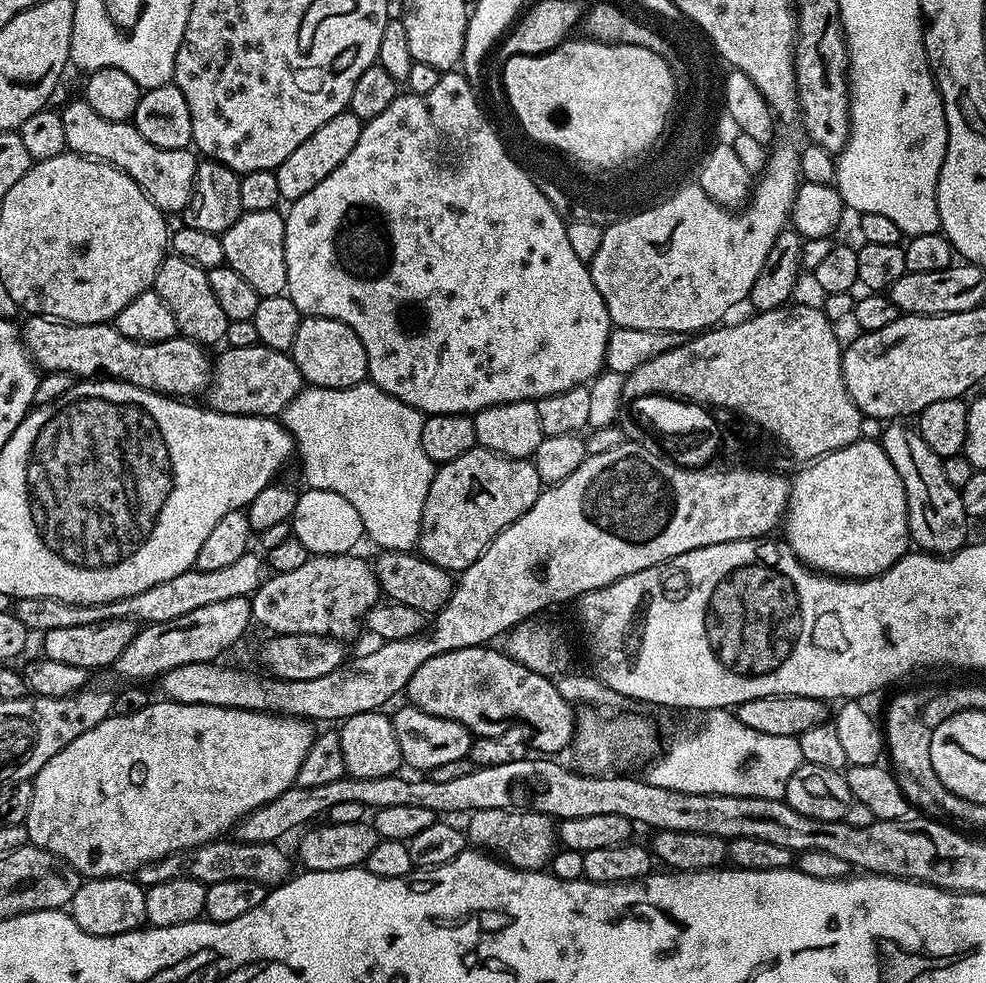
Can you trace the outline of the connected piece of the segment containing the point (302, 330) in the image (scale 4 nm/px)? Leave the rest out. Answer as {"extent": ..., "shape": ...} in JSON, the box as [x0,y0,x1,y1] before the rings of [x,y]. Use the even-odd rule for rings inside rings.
{"extent":[290,316,368,388],"shape":[[[304,316],[290,349],[292,361],[313,388],[349,388],[368,380],[368,355],[346,322],[321,316]]]}

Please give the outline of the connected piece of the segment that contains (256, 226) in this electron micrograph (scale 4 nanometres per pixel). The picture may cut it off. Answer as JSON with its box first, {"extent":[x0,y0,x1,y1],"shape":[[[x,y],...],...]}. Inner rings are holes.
{"extent":[221,208,287,296],"shape":[[[271,208],[270,210],[244,211],[221,236],[222,250],[224,251],[224,264],[229,268],[238,270],[250,286],[254,286],[256,293],[262,296],[278,296],[287,289],[286,278],[286,226],[284,225],[285,213]]]}

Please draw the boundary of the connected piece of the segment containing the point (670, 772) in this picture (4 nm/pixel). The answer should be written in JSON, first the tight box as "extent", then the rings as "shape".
{"extent":[647,708,804,800],"shape":[[[713,708],[700,724],[697,732],[689,736],[680,736],[673,744],[666,744],[661,754],[649,765],[647,779],[656,786],[670,790],[681,790],[682,793],[718,793],[735,796],[753,796],[784,800],[786,786],[794,778],[794,770],[804,765],[802,746],[799,739],[786,734],[762,734],[762,730],[750,730],[727,708]]]}

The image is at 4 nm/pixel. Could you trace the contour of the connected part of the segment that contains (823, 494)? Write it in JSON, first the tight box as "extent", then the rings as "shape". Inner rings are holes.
{"extent":[782,439,910,580],"shape":[[[859,439],[855,440],[850,446],[842,450],[834,450],[830,454],[819,457],[811,462],[805,463],[804,468],[790,480],[788,490],[788,511],[782,521],[782,532],[785,532],[786,542],[794,550],[794,554],[805,566],[814,572],[827,574],[829,576],[839,576],[849,580],[865,580],[871,576],[882,574],[894,562],[898,562],[910,551],[910,537],[908,535],[908,507],[906,506],[906,490],[902,486],[902,478],[898,478],[898,470],[894,470],[894,462],[886,454],[883,443],[876,440]]]}

